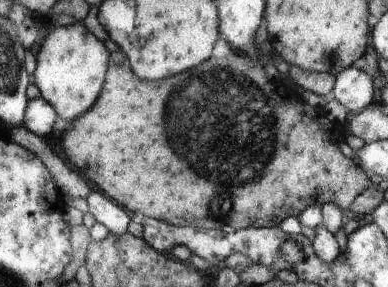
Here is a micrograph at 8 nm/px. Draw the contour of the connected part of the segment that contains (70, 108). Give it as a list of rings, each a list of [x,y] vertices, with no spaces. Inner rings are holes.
[[[65,21],[56,25],[55,29],[42,41],[36,49],[37,63],[33,74],[35,85],[42,98],[50,103],[58,117],[73,121],[97,101],[99,91],[105,81],[105,71],[109,69],[110,53],[105,48],[105,41],[89,32],[83,22]]]

